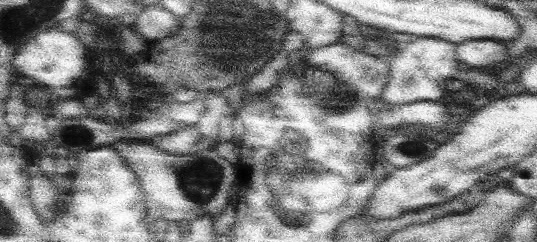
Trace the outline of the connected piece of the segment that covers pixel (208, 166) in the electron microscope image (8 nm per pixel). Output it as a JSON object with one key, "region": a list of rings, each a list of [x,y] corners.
{"region":[[[120,140],[112,146],[140,178],[150,224],[160,219],[178,223],[186,219],[191,224],[204,214],[214,214],[218,219],[229,203],[230,190],[237,183],[236,166],[207,145],[190,154],[168,154],[147,141],[130,144]]]}

